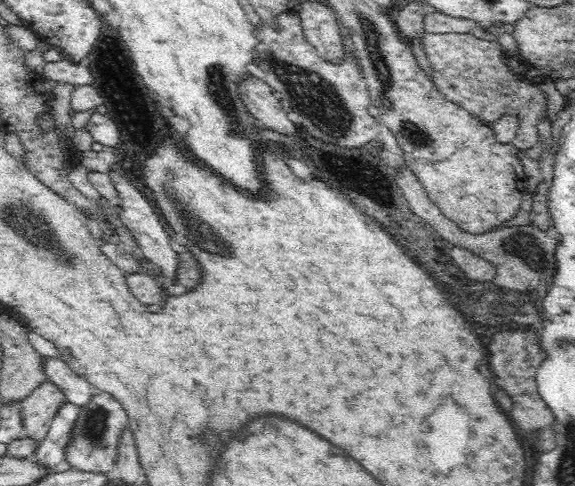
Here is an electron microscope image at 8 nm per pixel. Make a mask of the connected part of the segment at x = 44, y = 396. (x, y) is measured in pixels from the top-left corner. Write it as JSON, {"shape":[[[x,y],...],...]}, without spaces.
{"shape":[[[48,381],[41,383],[19,403],[24,429],[22,437],[37,442],[45,439],[49,435],[50,422],[65,402],[65,394],[56,385]]]}

